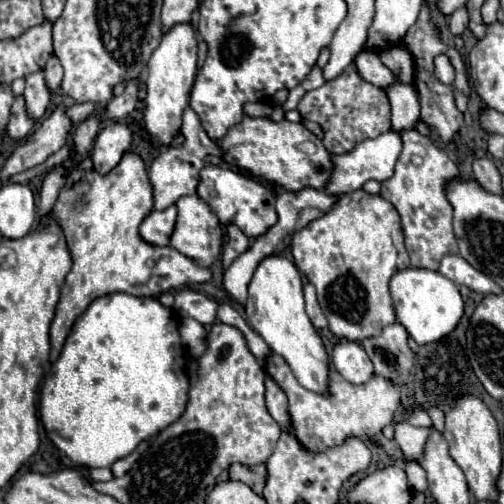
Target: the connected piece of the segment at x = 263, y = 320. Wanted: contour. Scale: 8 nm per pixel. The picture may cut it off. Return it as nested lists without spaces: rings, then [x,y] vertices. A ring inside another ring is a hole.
[[[267,255],[267,259],[259,263],[249,283],[245,311],[249,323],[263,337],[263,341],[289,363],[297,381],[309,391],[327,395],[327,353],[321,337],[305,313],[303,283],[293,261],[283,255]]]

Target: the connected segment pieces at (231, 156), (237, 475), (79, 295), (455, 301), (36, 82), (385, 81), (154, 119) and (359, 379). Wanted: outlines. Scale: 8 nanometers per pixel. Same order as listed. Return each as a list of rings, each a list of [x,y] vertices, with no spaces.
[[[243,117],[243,121],[235,127],[231,127],[227,131],[227,135],[219,141],[221,149],[225,151],[225,161],[233,167],[233,163],[239,167],[239,169],[245,169],[249,171],[253,177],[257,177],[259,181],[265,181],[281,191],[289,191],[289,193],[295,193],[295,191],[301,191],[305,187],[313,187],[313,189],[323,189],[329,185],[331,181],[331,173],[333,173],[333,155],[323,147],[321,139],[315,137],[309,129],[305,129],[303,123],[291,123],[287,119],[275,123],[271,119],[263,119],[263,117]]]
[[[233,463],[229,469],[229,477],[237,479],[241,483],[247,483],[255,493],[261,493],[265,487],[267,471],[265,471],[265,465],[249,467],[249,465],[241,465],[241,463]]]
[[[125,153],[119,165],[107,175],[99,175],[89,157],[69,169],[67,183],[59,191],[59,199],[51,209],[51,217],[61,227],[73,261],[51,323],[51,363],[59,357],[75,319],[93,299],[117,291],[137,297],[159,297],[165,291],[193,283],[207,283],[211,279],[209,267],[201,267],[169,245],[155,247],[141,239],[139,223],[151,209],[153,191],[147,179],[147,169],[135,153]]]
[[[413,267],[397,271],[389,281],[389,291],[395,305],[397,321],[407,329],[407,333],[417,345],[435,343],[441,337],[449,335],[463,317],[463,299],[459,295],[457,285],[451,283],[451,279],[439,275],[437,271]]]
[[[43,69],[31,73],[25,77],[27,87],[25,87],[25,101],[27,101],[27,111],[33,119],[39,119],[45,115],[45,109],[49,105],[49,89],[45,85],[45,73]]]
[[[361,51],[355,57],[355,67],[357,67],[361,79],[365,79],[381,89],[395,81],[393,73],[381,61],[377,61],[377,53],[373,53],[373,51]]]
[[[181,23],[165,33],[147,63],[147,73],[143,129],[149,133],[155,147],[169,147],[173,137],[181,133],[181,117],[189,105],[189,93],[197,73],[197,31],[189,23]]]
[[[355,341],[337,343],[333,347],[331,361],[333,361],[333,367],[341,373],[341,377],[347,379],[349,383],[363,385],[373,375],[371,359],[363,351],[363,347],[359,343],[355,343]]]

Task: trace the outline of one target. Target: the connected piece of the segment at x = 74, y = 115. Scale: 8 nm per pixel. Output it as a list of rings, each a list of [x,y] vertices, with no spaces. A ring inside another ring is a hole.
[[[81,103],[81,105],[69,107],[69,109],[67,109],[67,117],[71,119],[71,123],[73,123],[73,127],[75,127],[75,125],[79,125],[85,117],[89,117],[93,111],[95,111],[95,105],[93,105],[93,103]]]

